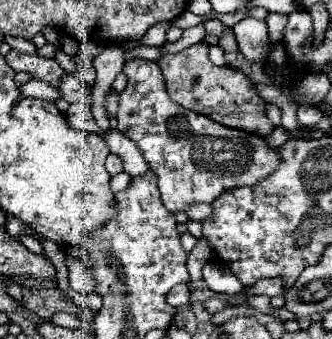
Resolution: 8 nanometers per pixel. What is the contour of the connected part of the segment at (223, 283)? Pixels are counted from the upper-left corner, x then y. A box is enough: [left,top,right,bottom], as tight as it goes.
[203,269,243,295]

